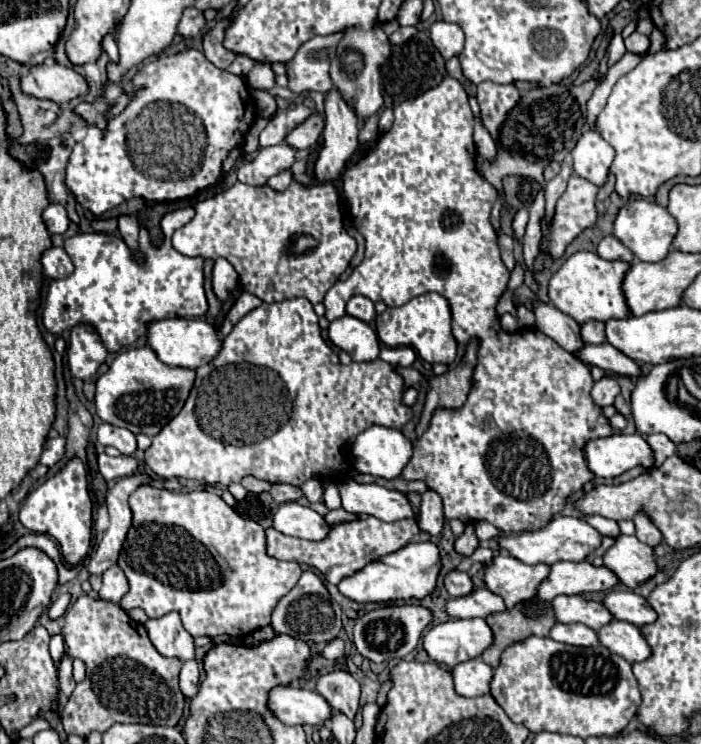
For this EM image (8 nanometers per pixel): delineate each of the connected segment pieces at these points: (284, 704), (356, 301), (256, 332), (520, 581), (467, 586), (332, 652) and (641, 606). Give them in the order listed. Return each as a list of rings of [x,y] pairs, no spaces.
[[[291,684],[277,686],[269,692],[269,710],[289,726],[323,724],[331,716],[331,706],[315,690],[295,688]]]
[[[353,296],[345,306],[349,316],[355,316],[363,322],[371,322],[375,318],[375,306],[367,296]]]
[[[293,298],[293,300],[281,300],[281,302],[271,302],[271,304],[261,304],[259,308],[251,310],[245,318],[241,318],[229,336],[223,338],[221,342],[221,352],[205,366],[199,366],[197,370],[195,384],[191,388],[191,394],[183,406],[183,410],[157,434],[153,436],[151,448],[145,450],[145,464],[159,476],[159,478],[191,478],[201,484],[221,484],[229,486],[231,482],[241,482],[243,476],[255,476],[259,480],[265,480],[269,484],[293,484],[293,486],[303,486],[311,476],[325,476],[331,478],[333,482],[343,482],[349,474],[349,462],[345,460],[347,444],[353,444],[357,434],[371,426],[387,426],[387,428],[403,428],[411,418],[413,412],[409,406],[401,404],[401,392],[403,392],[403,378],[391,368],[391,364],[383,360],[373,360],[367,364],[357,364],[351,362],[349,366],[339,364],[337,354],[327,346],[327,342],[321,336],[321,328],[317,324],[317,314],[313,310],[313,304],[307,298]]]
[[[499,554],[487,566],[483,580],[487,590],[501,596],[507,608],[513,608],[515,604],[533,598],[539,584],[547,578],[547,574],[547,564],[529,566],[513,556]]]
[[[451,570],[451,572],[445,576],[443,586],[445,586],[445,590],[447,590],[453,598],[457,598],[457,596],[467,596],[467,594],[473,592],[473,582],[471,582],[469,574],[467,574],[467,572],[461,572],[461,570]]]
[[[335,638],[335,640],[331,640],[329,644],[325,644],[321,656],[323,656],[323,658],[329,658],[329,660],[337,660],[337,658],[343,656],[343,648],[345,648],[343,642],[341,642],[339,638]]]
[[[613,590],[603,598],[603,606],[611,612],[613,618],[635,624],[635,626],[645,626],[657,620],[657,614],[653,608],[647,604],[647,600],[631,590]]]

